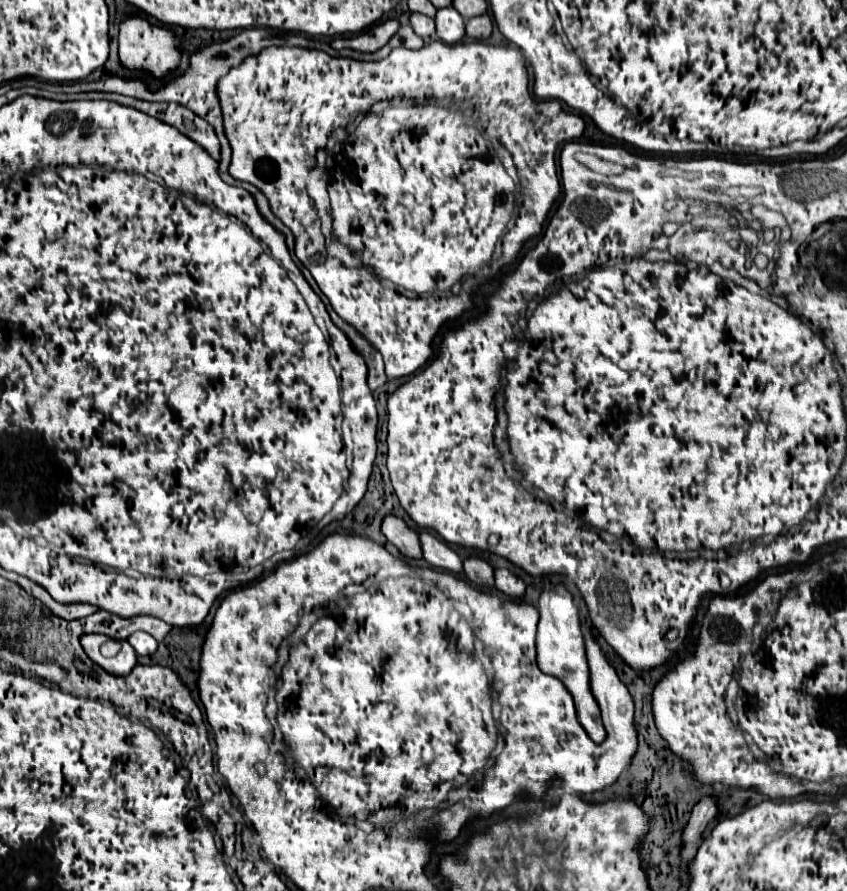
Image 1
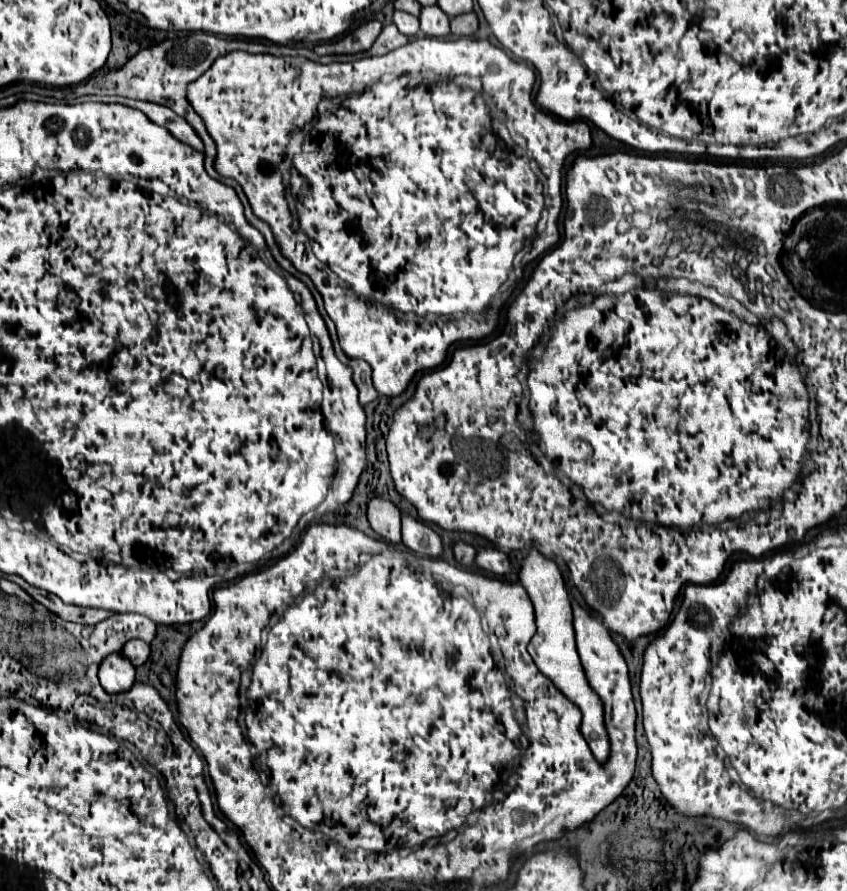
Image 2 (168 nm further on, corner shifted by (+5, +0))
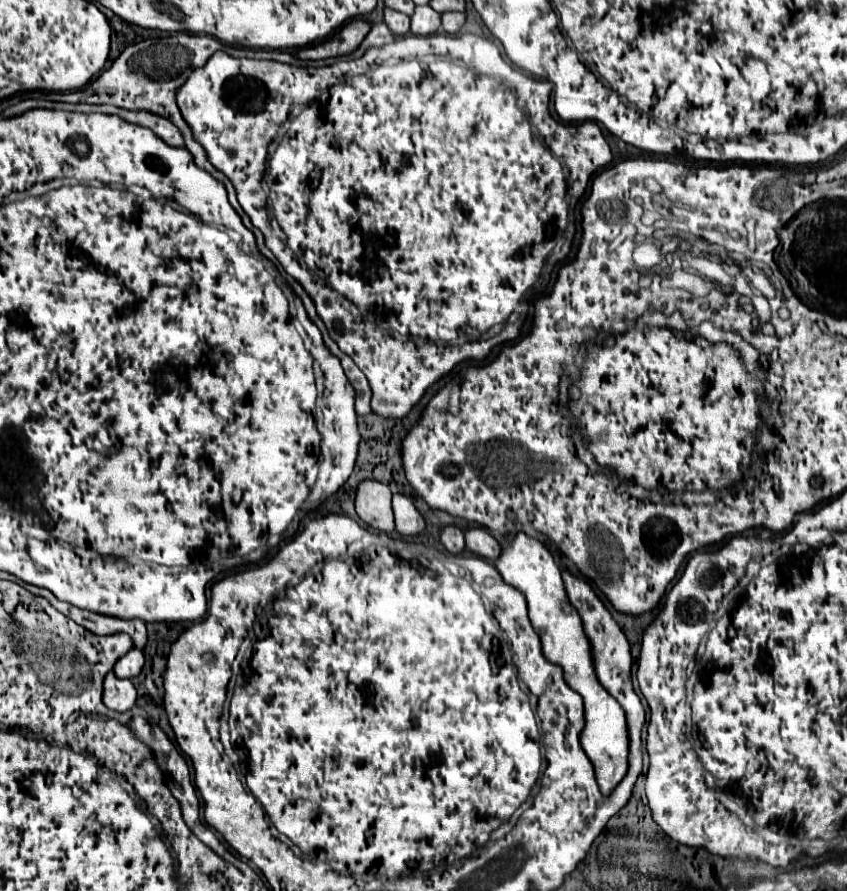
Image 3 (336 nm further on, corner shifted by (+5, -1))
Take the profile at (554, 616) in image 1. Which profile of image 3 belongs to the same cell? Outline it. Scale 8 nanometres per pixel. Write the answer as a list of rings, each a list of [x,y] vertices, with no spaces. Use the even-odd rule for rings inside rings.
[[[517,533],[513,543],[503,549],[501,557],[495,561],[497,571],[501,577],[523,591],[527,605],[529,605],[529,619],[533,629],[541,637],[543,657],[563,669],[565,683],[583,697],[585,703],[585,727],[581,731],[581,747],[585,749],[587,757],[591,759],[597,775],[597,783],[603,795],[611,793],[615,785],[627,773],[627,723],[621,705],[601,687],[593,663],[591,663],[591,647],[589,639],[583,633],[581,617],[577,615],[575,607],[569,603],[561,571],[555,565],[549,549],[539,543],[537,539],[527,537],[525,533]]]

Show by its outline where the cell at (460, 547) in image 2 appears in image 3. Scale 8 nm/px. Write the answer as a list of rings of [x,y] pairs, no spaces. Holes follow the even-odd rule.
[[[445,527],[441,531],[441,543],[453,555],[459,555],[465,551],[465,537],[463,537],[463,531],[459,527]]]

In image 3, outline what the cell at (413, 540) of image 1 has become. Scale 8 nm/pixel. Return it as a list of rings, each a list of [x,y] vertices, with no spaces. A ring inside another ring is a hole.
[[[363,481],[357,487],[355,509],[357,515],[377,531],[393,533],[393,505],[391,489],[379,481]]]

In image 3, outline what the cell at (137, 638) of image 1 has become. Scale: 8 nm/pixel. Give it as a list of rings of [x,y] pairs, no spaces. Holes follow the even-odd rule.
[[[133,647],[127,655],[123,655],[123,657],[115,663],[113,671],[117,673],[117,677],[133,679],[133,677],[137,677],[137,675],[139,675],[139,671],[141,671],[141,667],[143,667],[143,663],[145,663],[143,649]]]

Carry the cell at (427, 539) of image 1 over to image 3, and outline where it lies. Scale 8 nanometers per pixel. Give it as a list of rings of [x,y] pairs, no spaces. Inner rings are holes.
[[[401,493],[393,495],[393,513],[395,513],[395,531],[405,537],[415,537],[425,531],[425,519],[415,509],[415,505]]]

